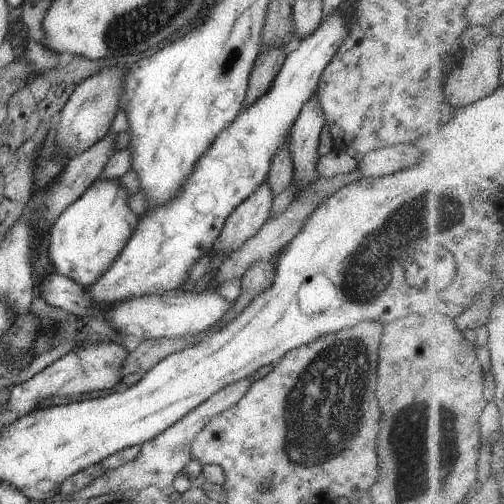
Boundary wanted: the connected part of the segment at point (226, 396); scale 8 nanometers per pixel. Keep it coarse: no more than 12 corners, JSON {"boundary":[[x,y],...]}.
{"boundary":[[254,380],[212,394],[140,454],[72,495],[168,488],[188,471],[192,442],[234,406]]}

